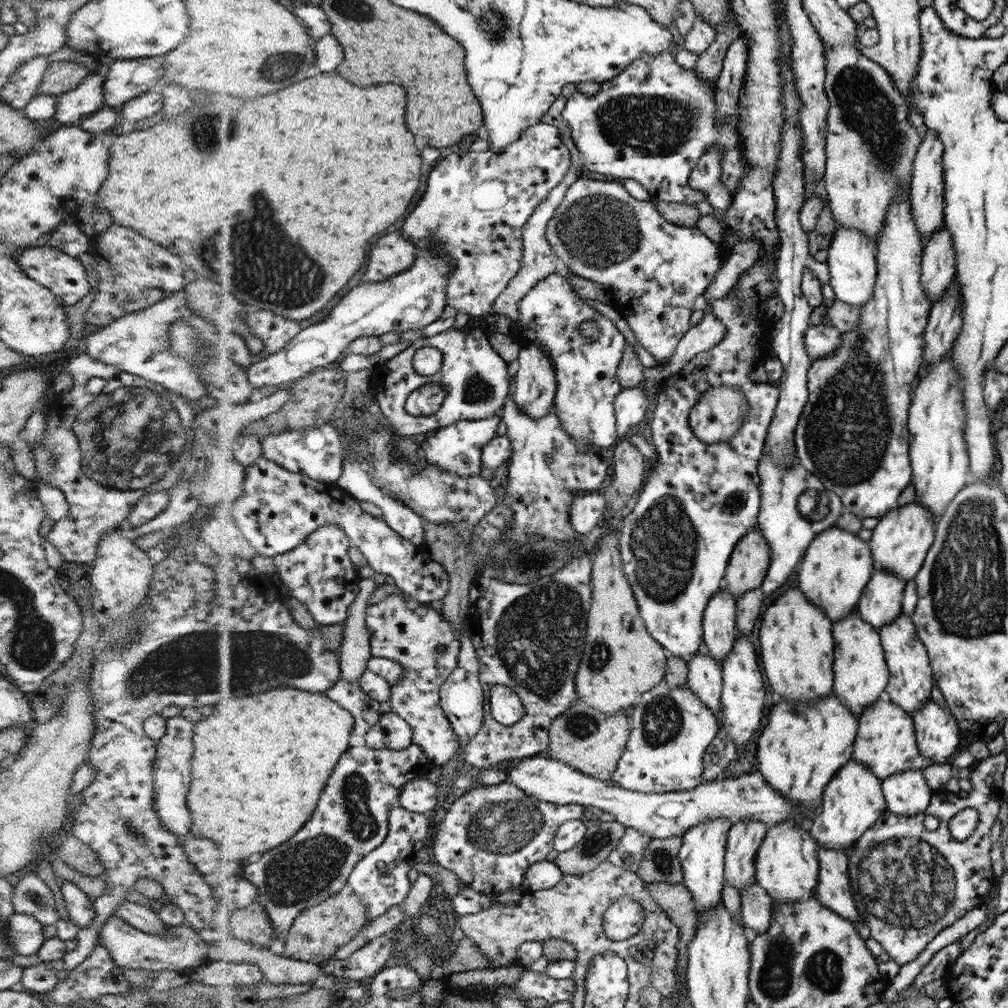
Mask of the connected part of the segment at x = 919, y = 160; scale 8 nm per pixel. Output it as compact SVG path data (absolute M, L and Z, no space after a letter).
M927 130L924 135L923 144L919 148L914 164L914 175L911 180L911 205L914 212L916 226L919 228L920 234L924 236L924 244L928 244L927 240L931 234L944 227L944 178L943 178L943 161L944 148L942 140L938 138L938 132Z

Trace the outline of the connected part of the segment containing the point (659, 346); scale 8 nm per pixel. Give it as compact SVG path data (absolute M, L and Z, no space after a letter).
M580 178L568 188L566 198L560 203L558 210L555 212L554 218L549 220L546 227L546 236L548 244L551 245L552 252L556 254L558 260L564 262L569 268L572 274L593 280L594 282L606 285L612 296L612 306L619 310L622 316L625 317L632 332L635 334L638 345L642 346L644 350L648 350L652 356L654 356L657 363L657 368L666 368L669 365L670 357L674 354L677 349L677 344L685 337L686 332L690 330L691 318L693 311L697 304L701 300L702 294L704 294L709 287L709 284L714 280L716 273L726 262L729 254L724 252L724 244L713 241L711 237L708 237L701 229L696 226L688 227L677 224L672 224L666 217L659 212L658 205L653 203L652 199L649 200L638 200L624 188L623 184L619 180L612 182L604 182L604 180L588 180L588 178Z

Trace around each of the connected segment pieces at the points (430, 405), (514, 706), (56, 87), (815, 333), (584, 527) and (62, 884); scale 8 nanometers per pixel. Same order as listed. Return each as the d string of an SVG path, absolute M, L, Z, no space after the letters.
M427 384L416 390L407 400L407 411L414 416L432 416L445 403L445 399L450 396L448 389L443 384Z
M503 684L491 686L487 701L490 703L492 716L500 725L513 726L524 716L524 705L520 697Z
M55 61L44 72L37 92L58 97L76 88L90 74L82 63Z
M830 324L811 325L804 335L804 342L811 359L824 359L834 355L842 343L842 333Z
M576 494L571 504L571 523L579 534L588 534L595 530L596 522L606 508L604 496L600 494Z
M59 879L59 887L65 900L68 916L80 928L89 927L95 917L93 902L75 883Z

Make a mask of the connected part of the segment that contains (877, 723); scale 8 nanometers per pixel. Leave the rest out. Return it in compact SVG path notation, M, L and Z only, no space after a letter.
M880 697L878 703L872 703L860 714L859 736L856 737L855 755L852 758L868 765L881 781L902 771L924 769L937 762L919 751L914 717L911 713L907 713L888 697Z

